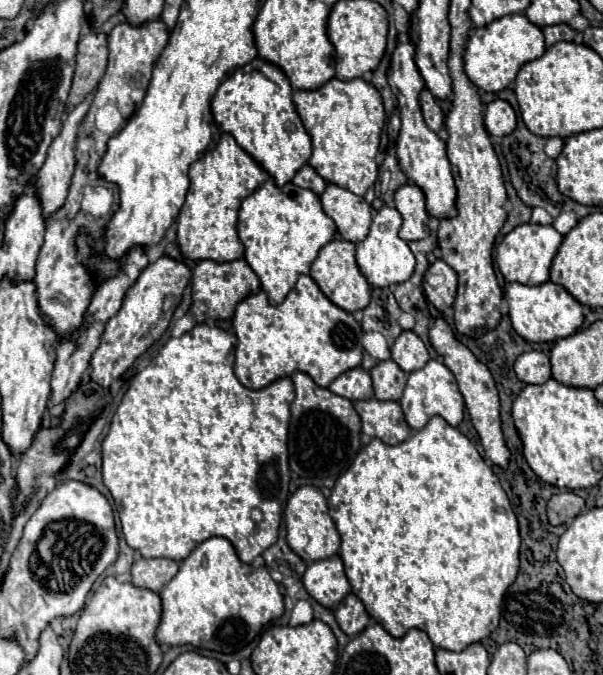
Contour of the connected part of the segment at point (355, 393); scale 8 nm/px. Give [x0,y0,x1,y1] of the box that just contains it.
[328,367,374,401]

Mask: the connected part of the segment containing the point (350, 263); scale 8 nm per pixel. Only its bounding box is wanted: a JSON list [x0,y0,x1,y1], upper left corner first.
[310,239,372,311]

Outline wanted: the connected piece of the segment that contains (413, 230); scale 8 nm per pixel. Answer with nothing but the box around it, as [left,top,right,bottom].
[396,183,430,241]

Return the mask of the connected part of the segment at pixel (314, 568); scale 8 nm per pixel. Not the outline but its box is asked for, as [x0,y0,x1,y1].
[302,555,350,609]

